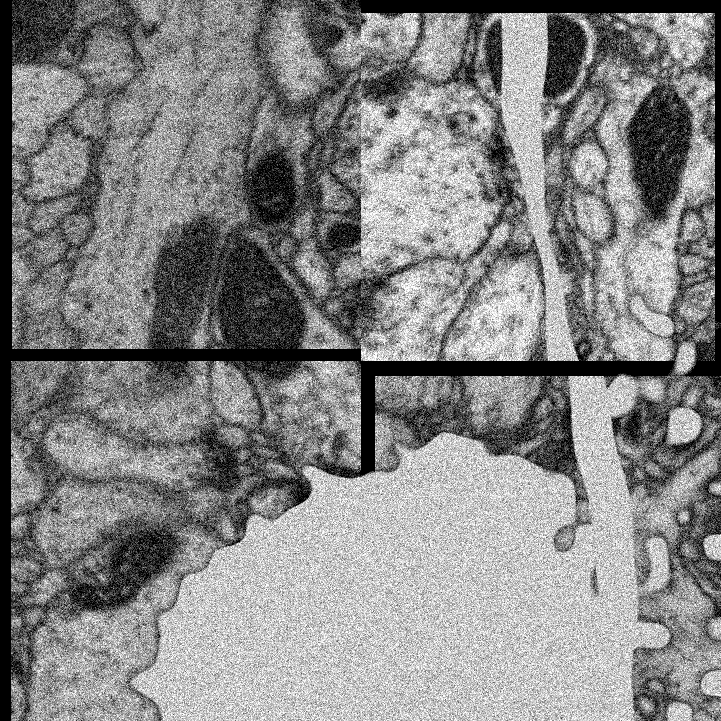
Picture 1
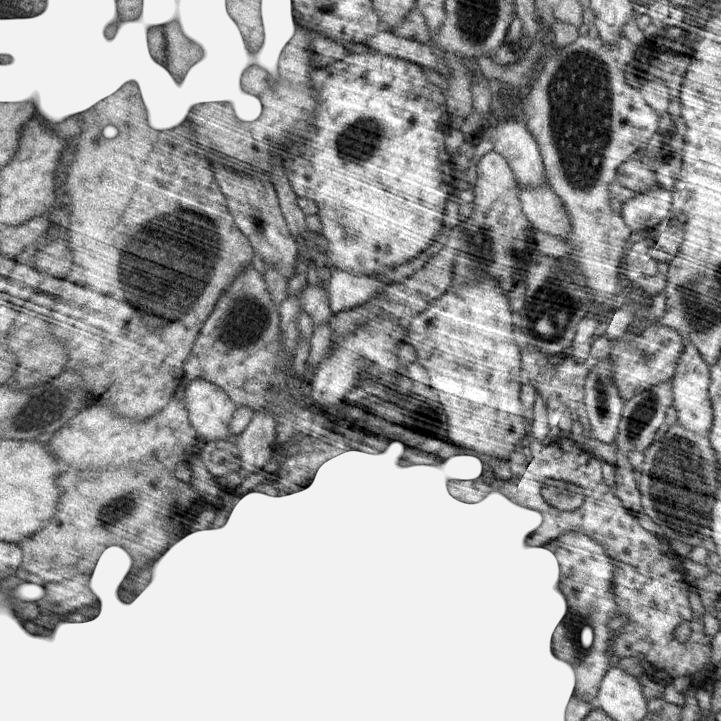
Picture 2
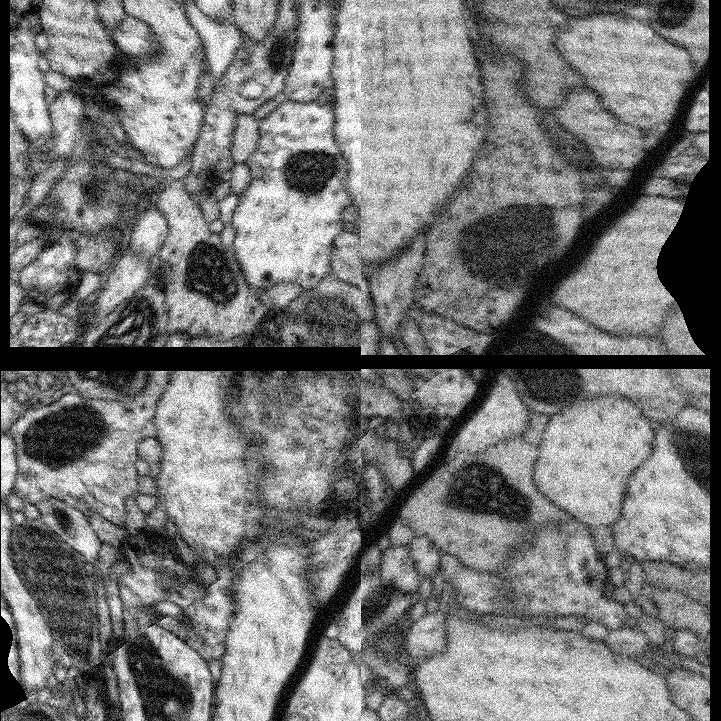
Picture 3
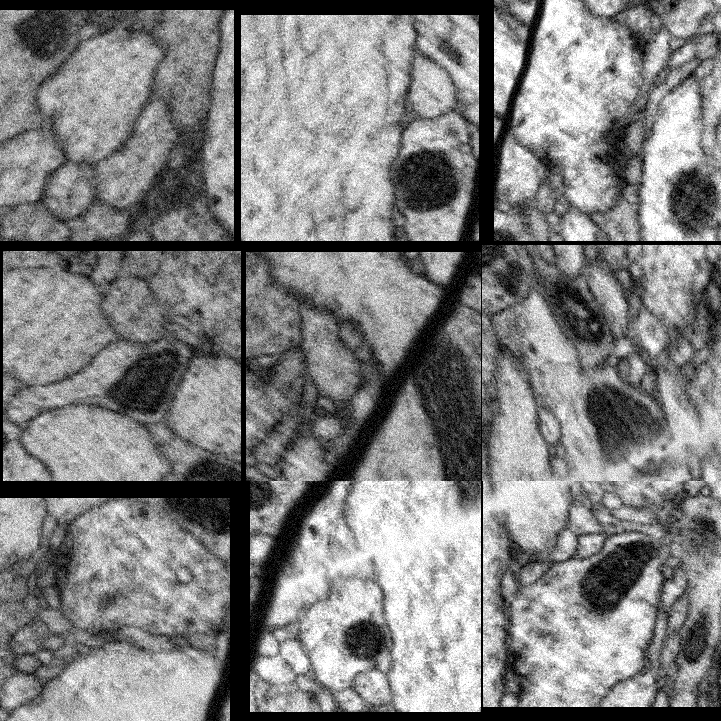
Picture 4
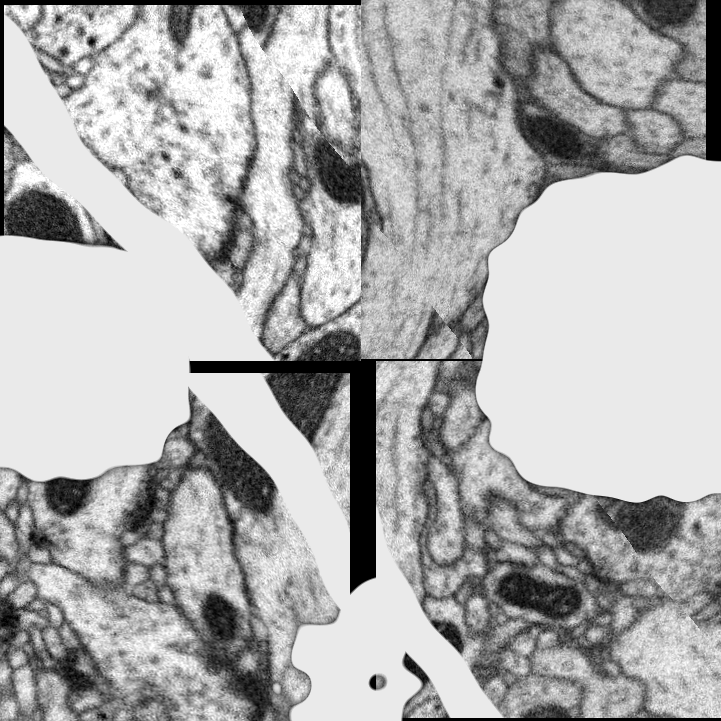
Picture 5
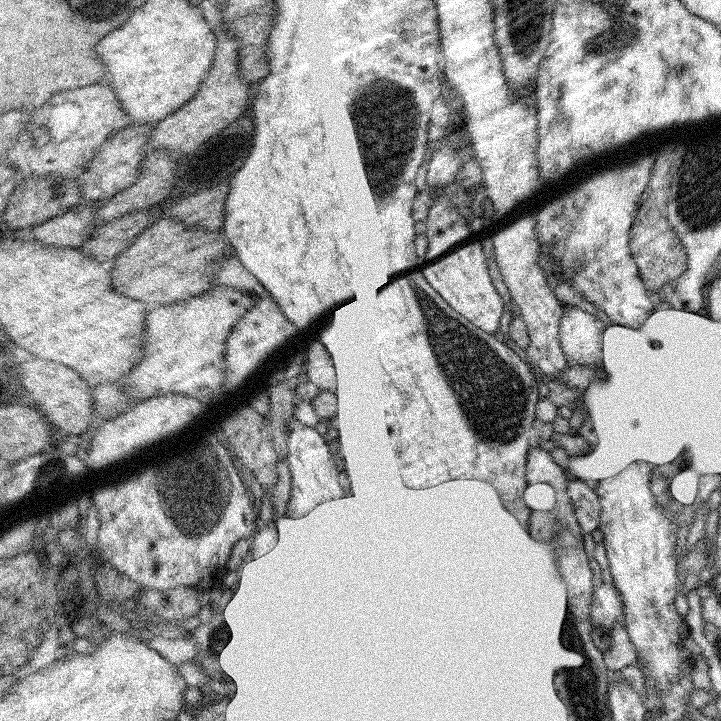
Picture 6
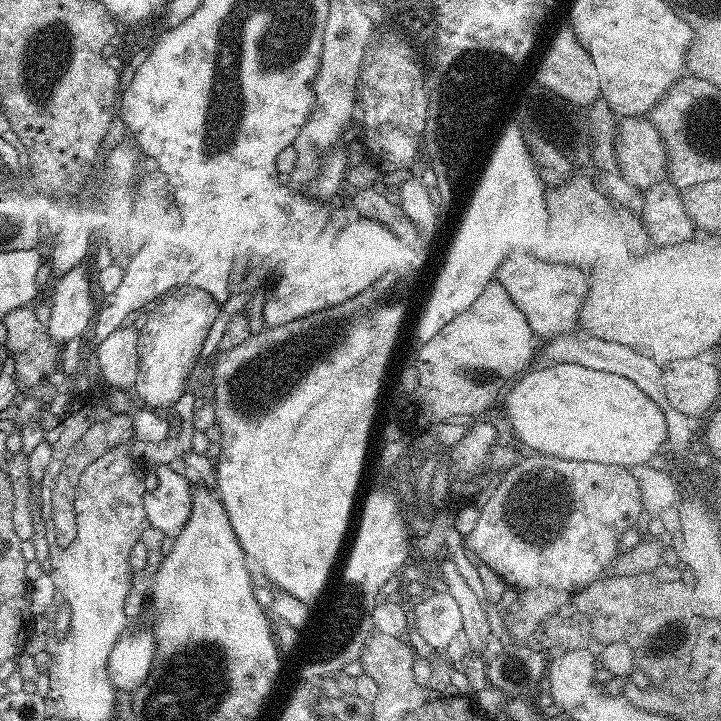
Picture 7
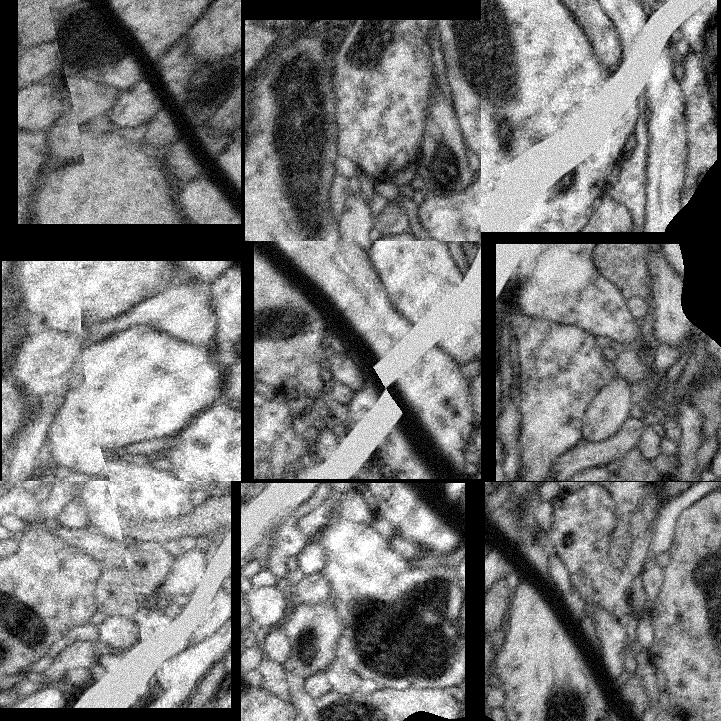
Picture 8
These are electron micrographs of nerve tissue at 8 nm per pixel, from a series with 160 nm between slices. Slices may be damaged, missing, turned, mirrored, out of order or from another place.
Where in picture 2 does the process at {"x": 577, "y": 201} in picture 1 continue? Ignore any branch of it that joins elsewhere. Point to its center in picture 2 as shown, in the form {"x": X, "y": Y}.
{"x": 545, "y": 209}

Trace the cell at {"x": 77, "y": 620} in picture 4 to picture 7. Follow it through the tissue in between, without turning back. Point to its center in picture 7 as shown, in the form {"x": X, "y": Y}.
{"x": 556, "y": 522}

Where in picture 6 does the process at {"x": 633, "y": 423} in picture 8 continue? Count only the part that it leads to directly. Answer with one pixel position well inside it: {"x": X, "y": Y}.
{"x": 585, "y": 501}

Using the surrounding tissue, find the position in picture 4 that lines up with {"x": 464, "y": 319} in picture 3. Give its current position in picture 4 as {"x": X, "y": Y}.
{"x": 261, "y": 342}

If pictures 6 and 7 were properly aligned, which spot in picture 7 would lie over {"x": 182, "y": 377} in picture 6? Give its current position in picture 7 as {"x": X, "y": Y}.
{"x": 582, "y": 353}

